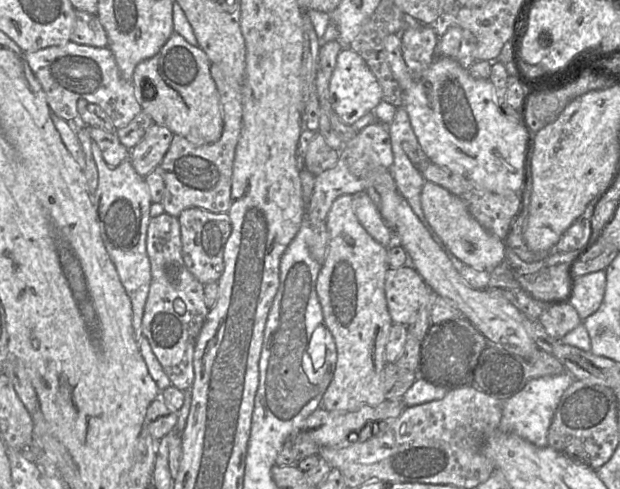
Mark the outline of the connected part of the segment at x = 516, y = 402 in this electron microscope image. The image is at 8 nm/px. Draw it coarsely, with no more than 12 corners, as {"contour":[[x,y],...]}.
{"contour":[[566,372],[529,381],[503,402],[499,430],[547,447]]}

